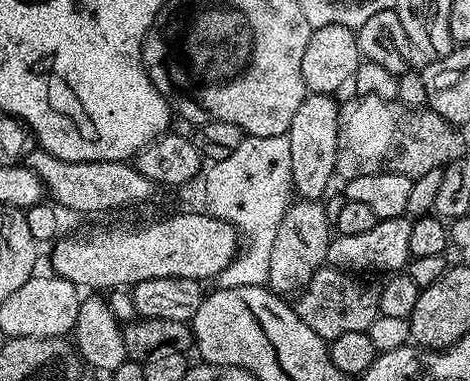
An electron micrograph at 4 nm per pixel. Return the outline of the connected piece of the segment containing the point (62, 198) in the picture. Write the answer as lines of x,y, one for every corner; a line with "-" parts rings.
31,149
26,152
25,165
37,173
50,202
64,212
76,211
79,215
95,215
98,211
131,207
134,203
145,202
157,191
156,184
151,183
149,177
142,175
127,161
65,161
61,157
53,157
53,153
48,151

